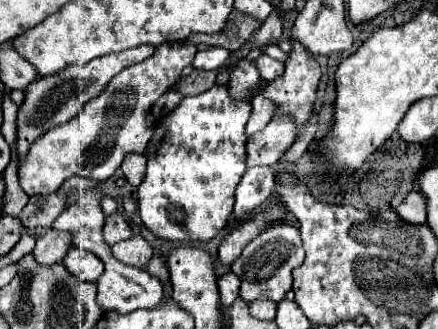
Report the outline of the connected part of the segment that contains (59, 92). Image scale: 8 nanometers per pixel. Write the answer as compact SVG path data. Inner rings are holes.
M141 45L141 47L133 47L121 53L111 53L99 59L93 59L87 65L69 65L65 71L51 75L51 77L39 77L25 93L25 101L19 107L19 115L17 115L17 151L19 151L19 161L21 157L25 157L29 145L41 137L43 133L47 133L49 129L53 129L59 123L69 121L71 117L77 115L77 111L81 109L83 103L87 103L91 97L99 95L107 83L125 67L135 65L145 61L147 57L151 57L157 49L153 45Z

